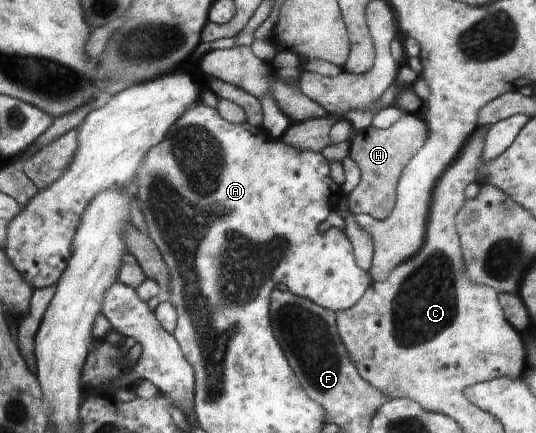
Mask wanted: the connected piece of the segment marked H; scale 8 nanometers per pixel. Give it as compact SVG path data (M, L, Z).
M405 113L399 121L395 121L387 129L375 129L370 126L358 130L353 141L350 141L350 157L360 168L361 181L347 196L346 209L354 215L371 215L379 221L390 217L397 200L395 187L399 184L409 161L424 148L428 137L427 123L421 119L419 113Z

